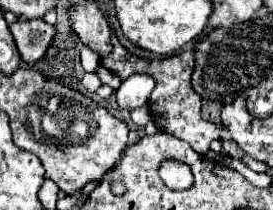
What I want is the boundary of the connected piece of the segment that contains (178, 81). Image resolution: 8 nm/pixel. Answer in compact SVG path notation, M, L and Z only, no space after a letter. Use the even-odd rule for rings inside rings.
M111 28L111 44L113 44L113 50L109 54L101 56L101 64L107 70L111 70L113 74L117 74L122 81L137 72L143 72L143 74L149 74L151 78L155 78L155 88L149 98L153 122L157 124L157 128L161 132L187 142L198 154L205 155L210 150L210 143L221 136L225 126L207 122L201 118L201 96L191 86L191 74L195 68L195 52L181 52L177 56L163 58L163 60L139 58L139 56L131 54L127 48L123 48L123 44L115 36L113 28Z

